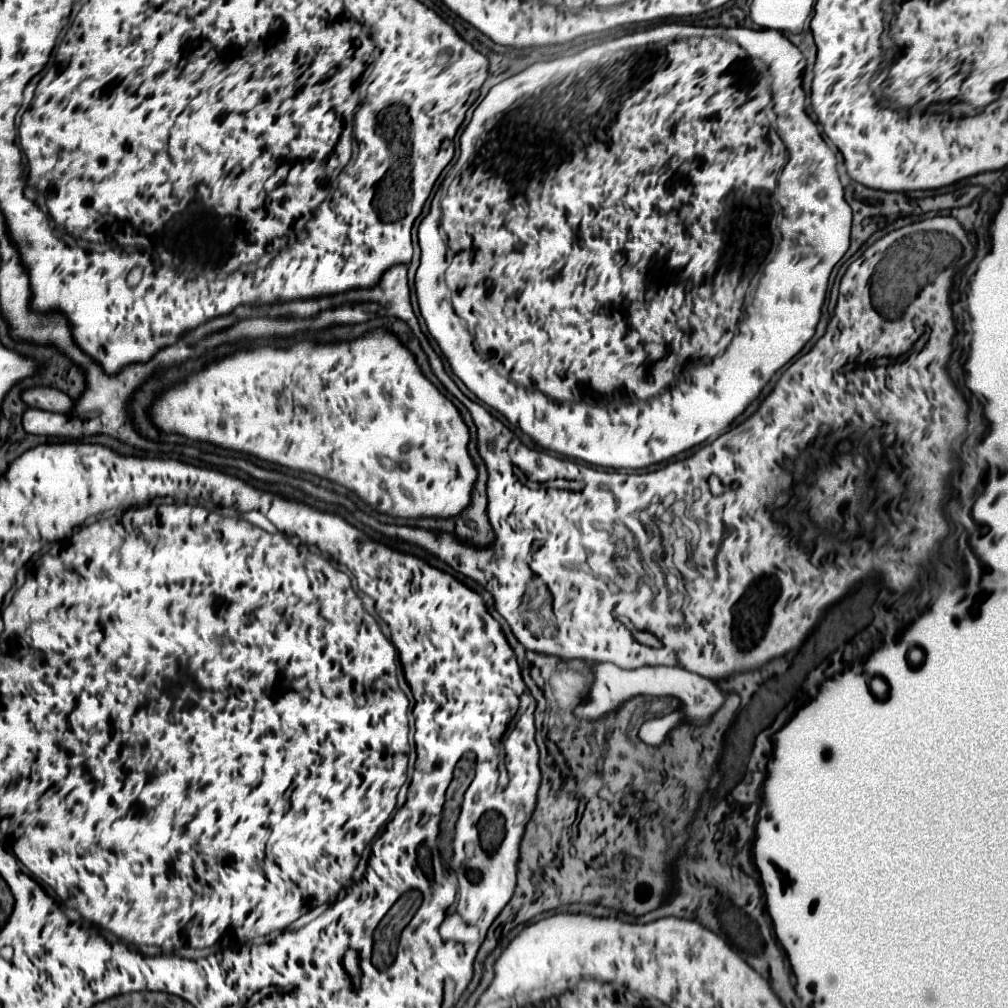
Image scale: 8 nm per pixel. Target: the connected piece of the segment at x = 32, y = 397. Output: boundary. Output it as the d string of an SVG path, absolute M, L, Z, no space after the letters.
M38 386L38 388L30 388L22 394L22 400L32 406L32 408L40 408L40 410L48 410L48 412L72 412L74 410L74 400L56 390L56 388L46 388L46 386Z

